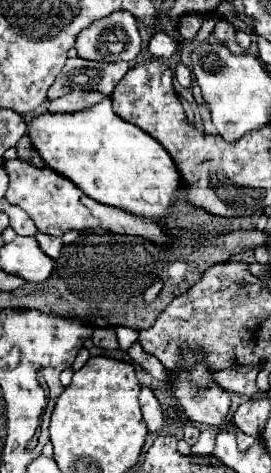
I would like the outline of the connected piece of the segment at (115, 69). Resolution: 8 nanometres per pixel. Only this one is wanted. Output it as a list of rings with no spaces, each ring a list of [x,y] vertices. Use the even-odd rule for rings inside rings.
[[[67,58],[65,68],[49,88],[49,100],[73,90],[97,90],[111,96],[113,88],[127,70],[127,62],[91,62],[83,58]]]

